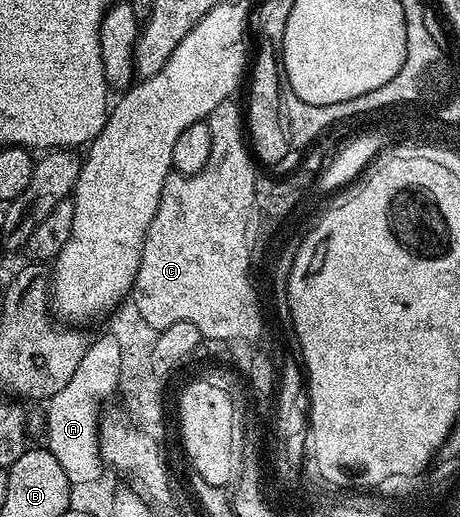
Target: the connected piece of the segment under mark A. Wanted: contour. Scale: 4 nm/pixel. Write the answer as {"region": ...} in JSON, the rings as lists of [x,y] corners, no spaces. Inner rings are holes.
{"region":[[[109,334],[94,339],[87,345],[84,358],[68,384],[47,401],[47,449],[60,461],[71,484],[95,480],[104,474],[104,463],[99,452],[98,401],[117,393],[121,354],[118,343]]]}

